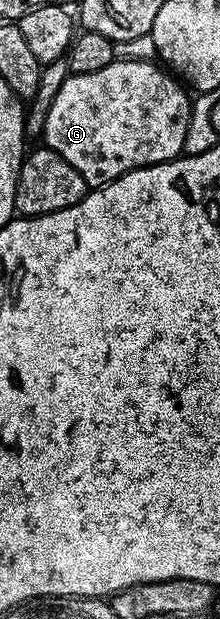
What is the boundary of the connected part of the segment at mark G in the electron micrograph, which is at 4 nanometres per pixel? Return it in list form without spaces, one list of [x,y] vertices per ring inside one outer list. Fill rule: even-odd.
[[[115,59],[110,62],[110,66],[94,70],[94,74],[69,74],[65,78],[50,103],[42,140],[47,147],[66,158],[66,162],[70,162],[78,174],[82,174],[89,189],[101,188],[104,184],[122,178],[127,172],[133,172],[135,168],[164,164],[184,152],[186,130],[192,121],[192,100],[187,94],[185,85],[159,63]]]

